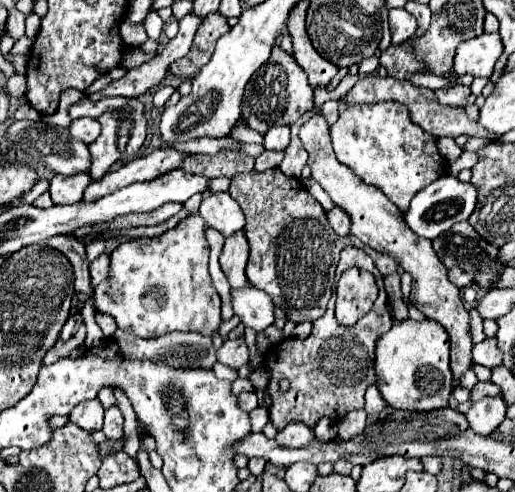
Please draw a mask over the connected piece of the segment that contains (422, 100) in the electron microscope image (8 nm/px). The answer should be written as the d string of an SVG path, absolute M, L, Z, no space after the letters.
M363 76L347 94L347 104L359 104L359 102L387 102L387 100L395 100L405 104L411 110L411 118L415 118L415 122L419 122L419 126L423 126L429 134L435 134L437 138L441 136L451 136L457 138L461 134L467 136L487 136L487 138L497 138L495 134L483 130L483 126L479 126L479 122L469 122L467 114L463 108L459 106L441 106L433 94L433 90L429 88L421 88L415 86L411 80L395 80L391 76Z

